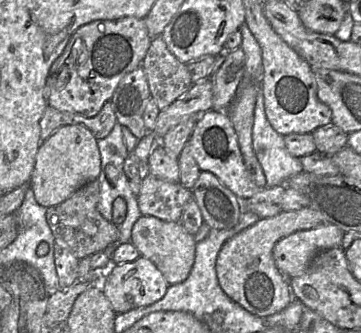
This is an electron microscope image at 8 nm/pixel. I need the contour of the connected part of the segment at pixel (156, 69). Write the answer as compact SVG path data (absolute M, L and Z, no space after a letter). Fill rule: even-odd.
M162 37L152 38L142 62L151 98L163 110L193 85L187 65L180 62L168 49Z

